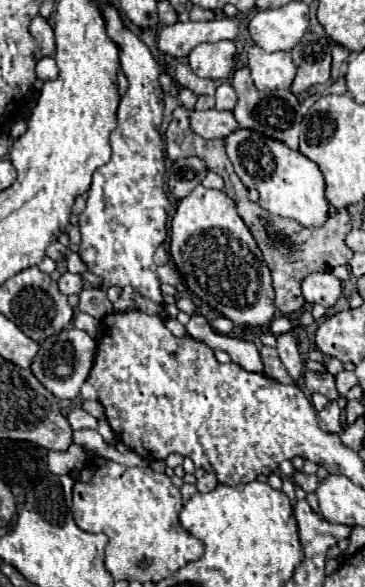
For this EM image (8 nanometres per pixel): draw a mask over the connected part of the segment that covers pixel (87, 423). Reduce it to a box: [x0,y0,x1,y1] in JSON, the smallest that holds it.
[67,407,97,429]

